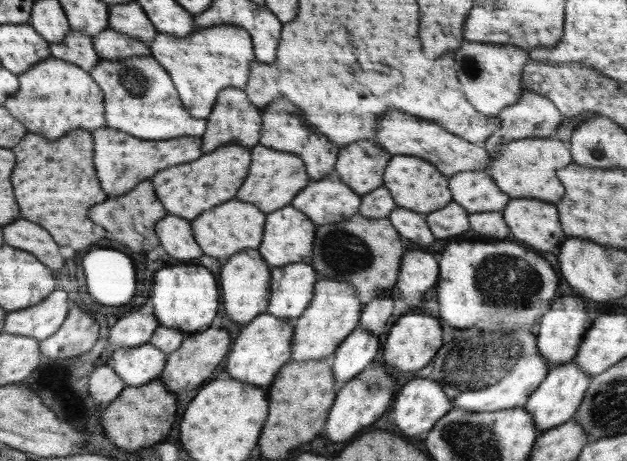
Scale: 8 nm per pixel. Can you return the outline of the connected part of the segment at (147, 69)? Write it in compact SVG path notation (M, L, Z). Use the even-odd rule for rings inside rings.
M150 56L125 57L123 60L100 60L89 72L104 95L108 127L125 131L145 140L165 140L186 136L200 137L206 131L205 119L192 117L180 98L166 68Z

